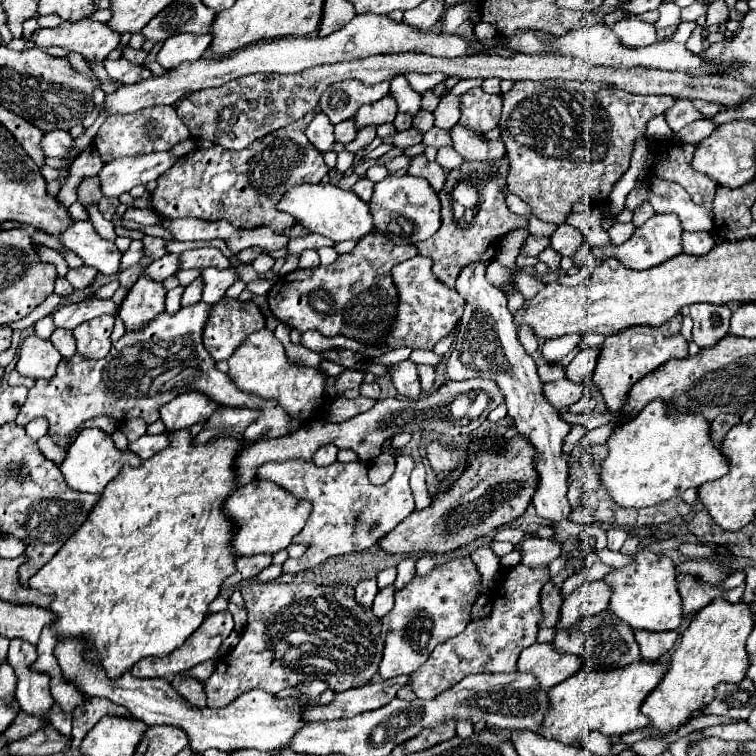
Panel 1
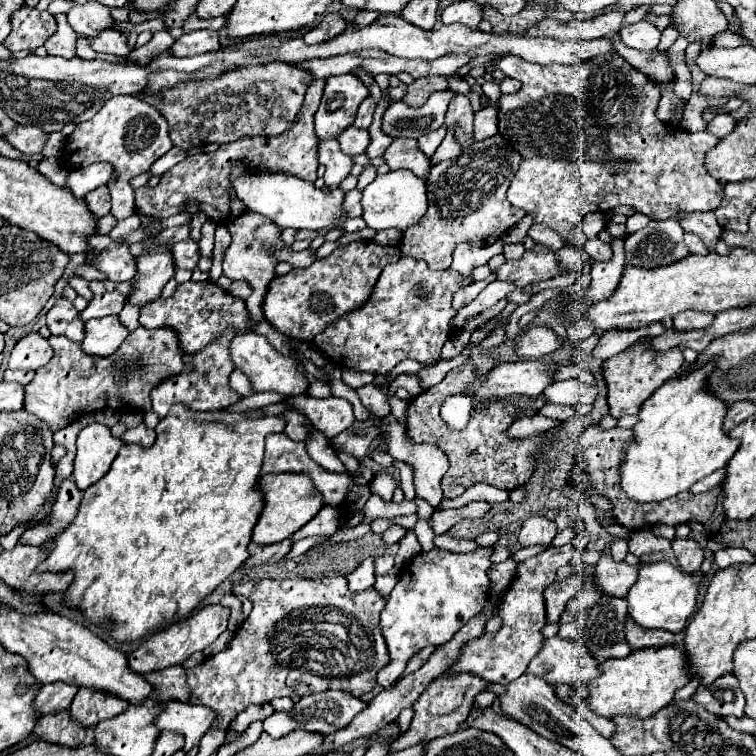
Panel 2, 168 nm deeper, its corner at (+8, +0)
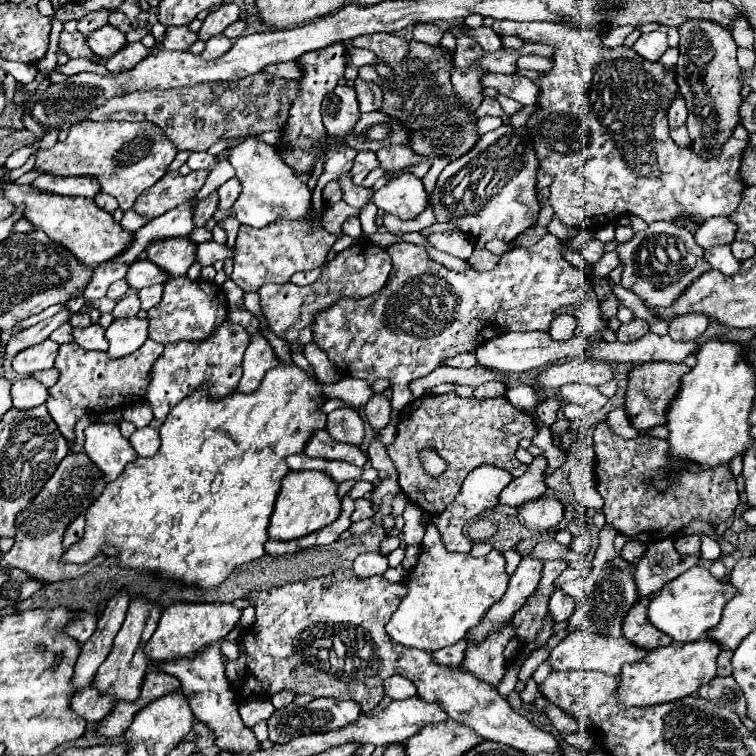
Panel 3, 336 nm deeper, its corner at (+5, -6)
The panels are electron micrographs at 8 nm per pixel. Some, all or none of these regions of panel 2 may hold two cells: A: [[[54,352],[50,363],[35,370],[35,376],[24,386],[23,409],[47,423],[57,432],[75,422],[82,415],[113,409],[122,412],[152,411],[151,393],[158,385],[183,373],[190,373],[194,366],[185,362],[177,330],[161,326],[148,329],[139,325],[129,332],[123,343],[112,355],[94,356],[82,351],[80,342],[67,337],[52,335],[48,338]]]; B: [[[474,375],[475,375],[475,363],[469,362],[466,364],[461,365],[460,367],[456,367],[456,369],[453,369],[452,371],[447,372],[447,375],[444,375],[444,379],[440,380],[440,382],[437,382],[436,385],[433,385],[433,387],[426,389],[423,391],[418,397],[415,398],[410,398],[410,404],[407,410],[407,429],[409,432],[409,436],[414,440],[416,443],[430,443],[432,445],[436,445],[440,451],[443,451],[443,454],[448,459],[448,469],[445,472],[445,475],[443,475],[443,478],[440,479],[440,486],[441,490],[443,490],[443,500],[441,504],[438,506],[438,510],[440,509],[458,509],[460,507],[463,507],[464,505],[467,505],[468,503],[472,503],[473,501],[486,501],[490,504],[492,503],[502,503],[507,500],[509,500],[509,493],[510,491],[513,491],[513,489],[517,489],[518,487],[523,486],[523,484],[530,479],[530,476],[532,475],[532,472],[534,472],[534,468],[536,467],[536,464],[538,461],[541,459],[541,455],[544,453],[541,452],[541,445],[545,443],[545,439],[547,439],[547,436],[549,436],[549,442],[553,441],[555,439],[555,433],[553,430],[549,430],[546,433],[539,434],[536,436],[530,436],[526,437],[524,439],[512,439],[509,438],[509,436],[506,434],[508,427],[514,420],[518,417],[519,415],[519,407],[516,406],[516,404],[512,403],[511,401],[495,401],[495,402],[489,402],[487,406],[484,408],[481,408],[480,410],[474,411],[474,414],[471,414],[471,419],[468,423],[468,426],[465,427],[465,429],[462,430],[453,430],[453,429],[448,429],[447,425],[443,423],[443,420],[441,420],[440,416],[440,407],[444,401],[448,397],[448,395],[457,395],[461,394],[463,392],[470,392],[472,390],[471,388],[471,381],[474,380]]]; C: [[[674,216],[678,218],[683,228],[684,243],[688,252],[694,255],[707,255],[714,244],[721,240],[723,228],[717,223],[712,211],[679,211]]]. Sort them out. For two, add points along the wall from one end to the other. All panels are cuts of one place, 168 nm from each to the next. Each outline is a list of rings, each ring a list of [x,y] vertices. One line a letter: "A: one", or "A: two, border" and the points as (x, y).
A: one
B: two, border (509, 492), (504, 488), (498, 488), (485, 482), (477, 482), (456, 497), (444, 497)
C: two, border (684, 232), (688, 231), (695, 234), (710, 249)

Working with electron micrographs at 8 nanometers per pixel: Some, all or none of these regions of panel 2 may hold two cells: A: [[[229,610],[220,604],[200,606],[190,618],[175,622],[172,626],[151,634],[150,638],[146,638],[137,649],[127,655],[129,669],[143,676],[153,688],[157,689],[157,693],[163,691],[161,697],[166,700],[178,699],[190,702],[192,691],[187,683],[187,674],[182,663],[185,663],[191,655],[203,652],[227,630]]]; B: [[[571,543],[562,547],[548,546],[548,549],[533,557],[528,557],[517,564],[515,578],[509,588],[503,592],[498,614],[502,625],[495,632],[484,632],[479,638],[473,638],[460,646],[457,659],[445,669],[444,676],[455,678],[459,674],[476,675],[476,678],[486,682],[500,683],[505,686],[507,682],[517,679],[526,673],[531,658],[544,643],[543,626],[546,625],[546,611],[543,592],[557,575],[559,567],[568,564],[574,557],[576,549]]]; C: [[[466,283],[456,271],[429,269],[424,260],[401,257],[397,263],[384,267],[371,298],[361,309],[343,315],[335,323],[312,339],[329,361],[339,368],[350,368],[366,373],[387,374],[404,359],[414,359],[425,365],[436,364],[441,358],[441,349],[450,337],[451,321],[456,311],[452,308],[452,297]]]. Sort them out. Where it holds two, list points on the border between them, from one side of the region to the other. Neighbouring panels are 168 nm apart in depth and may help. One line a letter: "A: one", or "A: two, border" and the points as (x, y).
A: two, border (181, 665), (168, 666), (165, 669), (155, 670), (142, 675)
B: one
C: one

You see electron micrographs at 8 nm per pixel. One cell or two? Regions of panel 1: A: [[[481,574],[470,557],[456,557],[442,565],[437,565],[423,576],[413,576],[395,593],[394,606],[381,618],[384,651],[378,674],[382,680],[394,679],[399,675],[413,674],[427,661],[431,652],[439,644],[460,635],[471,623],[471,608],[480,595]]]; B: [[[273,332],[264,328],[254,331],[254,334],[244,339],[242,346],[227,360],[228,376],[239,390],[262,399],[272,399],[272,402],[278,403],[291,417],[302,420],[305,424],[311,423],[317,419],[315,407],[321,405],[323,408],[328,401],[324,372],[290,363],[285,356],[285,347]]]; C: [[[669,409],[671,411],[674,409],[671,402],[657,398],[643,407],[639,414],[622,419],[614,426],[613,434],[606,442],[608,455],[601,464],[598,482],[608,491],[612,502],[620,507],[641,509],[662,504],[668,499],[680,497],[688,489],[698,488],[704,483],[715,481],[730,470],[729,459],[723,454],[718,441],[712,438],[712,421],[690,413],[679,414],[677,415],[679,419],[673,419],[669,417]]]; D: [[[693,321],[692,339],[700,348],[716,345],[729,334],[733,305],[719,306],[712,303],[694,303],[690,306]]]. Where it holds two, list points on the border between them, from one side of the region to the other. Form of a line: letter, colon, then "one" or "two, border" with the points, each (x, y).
A: one
B: one
C: one
D: one

